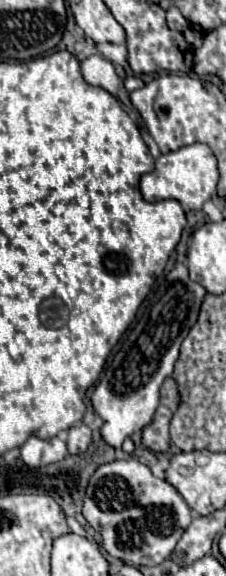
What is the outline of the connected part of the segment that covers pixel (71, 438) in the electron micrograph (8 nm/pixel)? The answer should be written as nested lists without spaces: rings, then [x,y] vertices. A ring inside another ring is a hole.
[[[76,424],[76,426],[70,428],[66,444],[68,444],[68,452],[72,456],[78,456],[78,454],[86,452],[90,442],[92,442],[92,432],[90,432],[90,428],[86,424]]]

